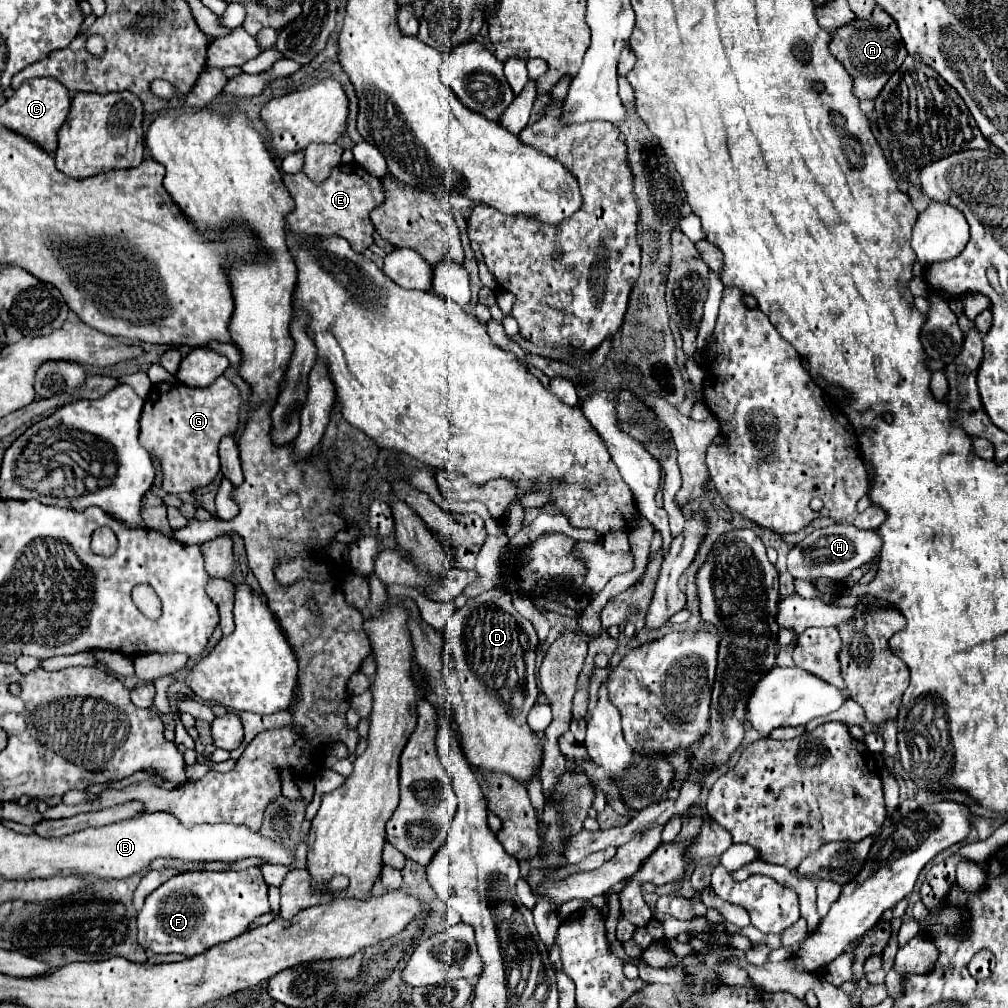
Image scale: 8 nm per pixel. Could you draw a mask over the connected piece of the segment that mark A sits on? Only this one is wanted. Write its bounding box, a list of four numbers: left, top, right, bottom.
[831,8,907,100]

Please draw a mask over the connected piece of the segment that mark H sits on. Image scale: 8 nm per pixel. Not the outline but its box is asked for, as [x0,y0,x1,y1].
[787,524,881,582]

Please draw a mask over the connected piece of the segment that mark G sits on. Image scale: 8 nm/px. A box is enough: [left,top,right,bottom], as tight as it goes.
[139,376,241,494]

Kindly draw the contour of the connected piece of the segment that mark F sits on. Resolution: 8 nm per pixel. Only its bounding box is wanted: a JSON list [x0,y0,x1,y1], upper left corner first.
[137,866,271,958]

